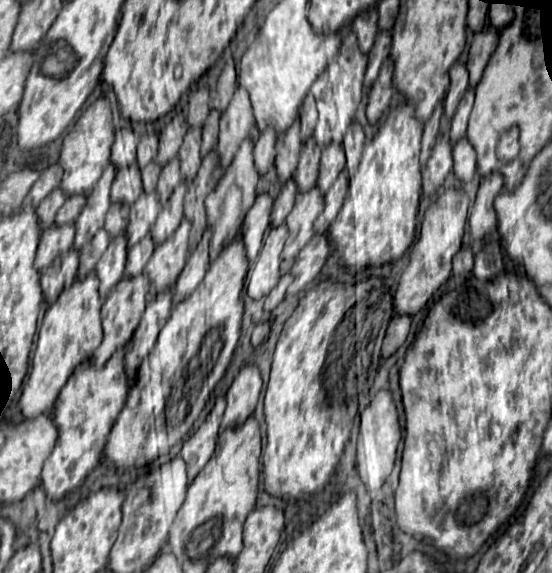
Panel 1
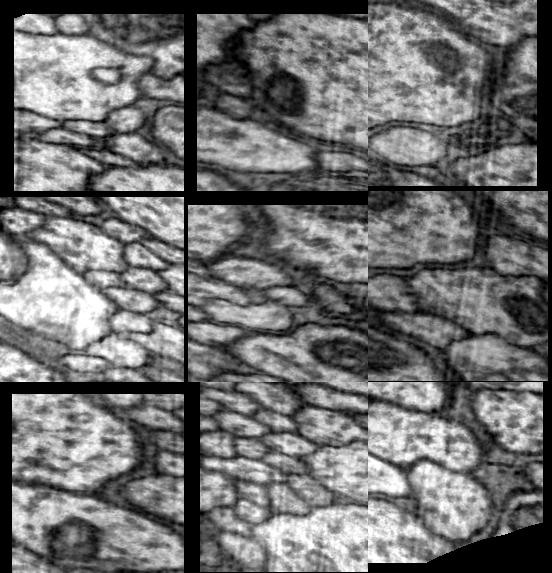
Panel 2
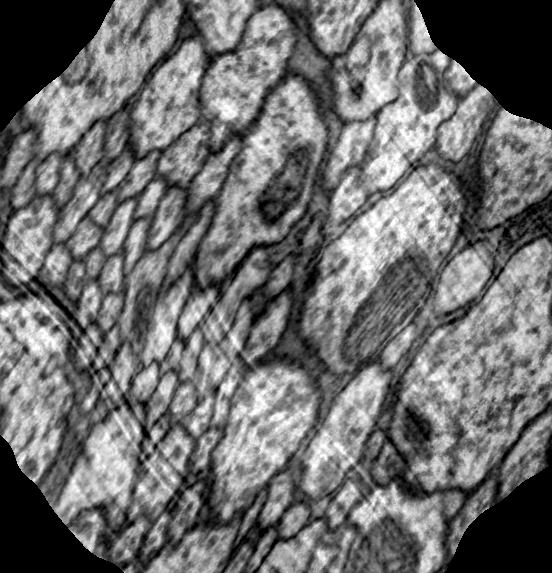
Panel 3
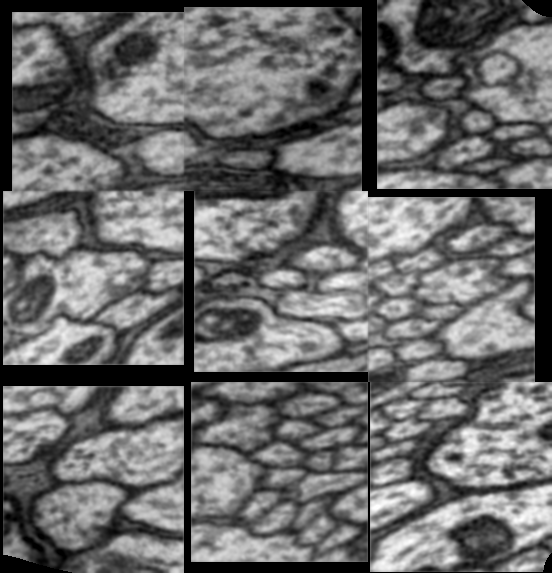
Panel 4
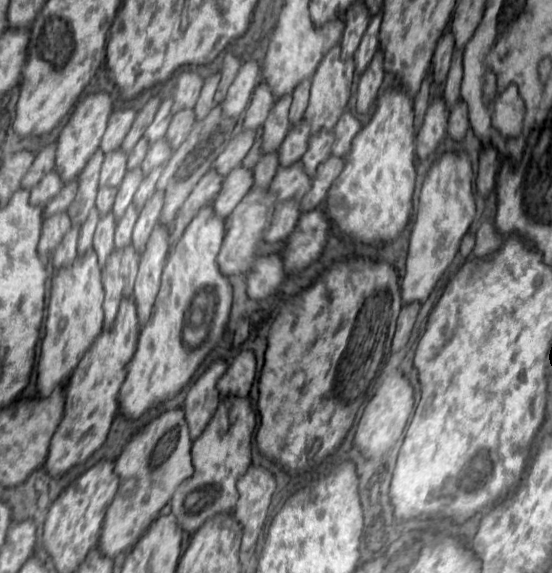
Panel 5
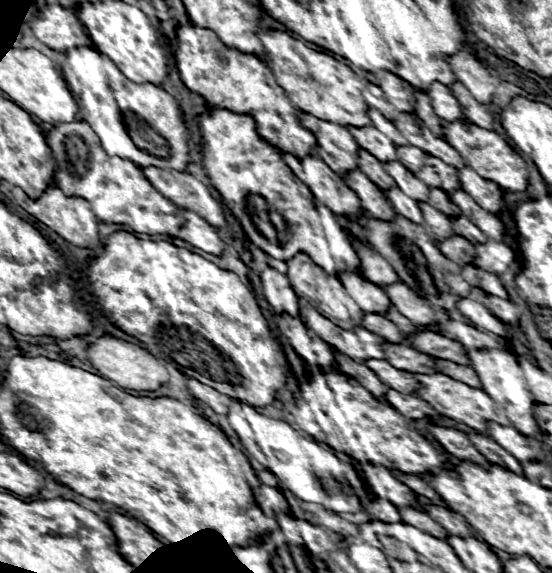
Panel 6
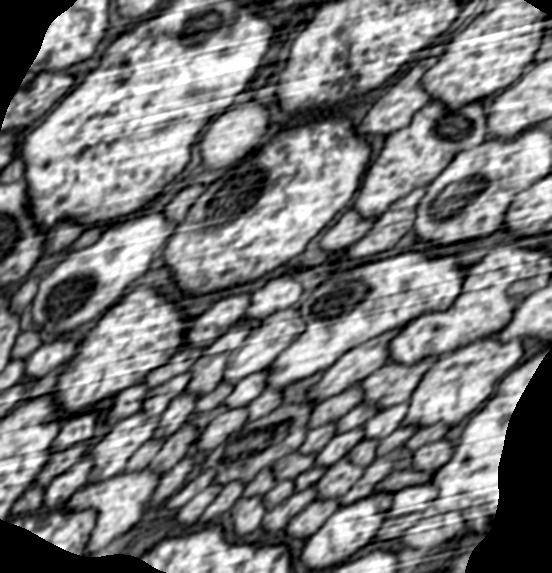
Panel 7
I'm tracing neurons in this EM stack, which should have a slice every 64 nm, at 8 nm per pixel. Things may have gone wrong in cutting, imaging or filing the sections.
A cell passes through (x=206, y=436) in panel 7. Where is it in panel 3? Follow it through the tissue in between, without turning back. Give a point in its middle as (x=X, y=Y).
(x=162, y=331)

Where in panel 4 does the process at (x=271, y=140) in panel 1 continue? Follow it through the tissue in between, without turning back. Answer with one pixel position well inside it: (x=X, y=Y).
(x=418, y=349)

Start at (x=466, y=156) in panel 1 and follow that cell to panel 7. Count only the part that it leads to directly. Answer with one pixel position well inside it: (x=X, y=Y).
(x=26, y=341)

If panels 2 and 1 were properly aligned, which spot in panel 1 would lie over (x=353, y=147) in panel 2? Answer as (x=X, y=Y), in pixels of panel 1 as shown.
(x=408, y=344)

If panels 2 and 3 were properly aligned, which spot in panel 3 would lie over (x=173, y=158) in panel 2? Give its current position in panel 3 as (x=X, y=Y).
(x=304, y=454)

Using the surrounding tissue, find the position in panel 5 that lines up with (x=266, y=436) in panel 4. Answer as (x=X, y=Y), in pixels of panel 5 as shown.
(x=116, y=263)

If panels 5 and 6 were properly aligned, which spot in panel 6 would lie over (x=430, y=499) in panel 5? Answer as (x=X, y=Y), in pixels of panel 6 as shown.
(x=17, y=381)

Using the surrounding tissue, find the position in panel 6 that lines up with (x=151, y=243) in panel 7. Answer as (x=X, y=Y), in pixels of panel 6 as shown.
(x=260, y=420)

